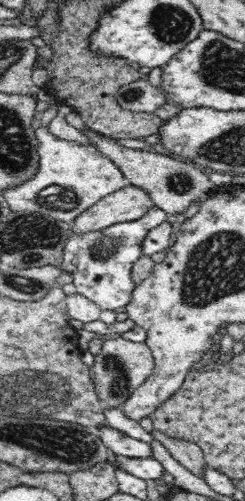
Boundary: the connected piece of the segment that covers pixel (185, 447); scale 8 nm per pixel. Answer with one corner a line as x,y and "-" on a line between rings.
153,431
151,435
157,441
160,441
174,459
179,461
187,471
203,478
203,471
205,471
207,465
203,450
196,443
171,439
163,435
163,433
156,431

